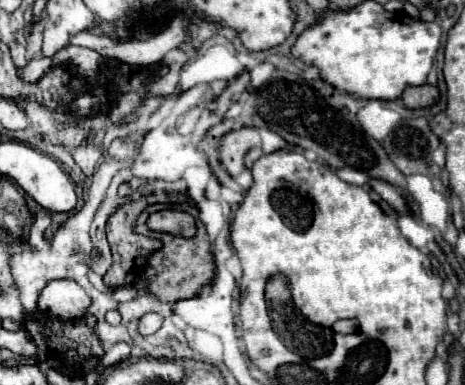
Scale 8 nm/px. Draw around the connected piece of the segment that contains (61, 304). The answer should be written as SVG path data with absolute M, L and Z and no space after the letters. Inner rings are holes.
M50 282L38 296L38 312L46 312L64 322L82 320L92 298L76 282Z

